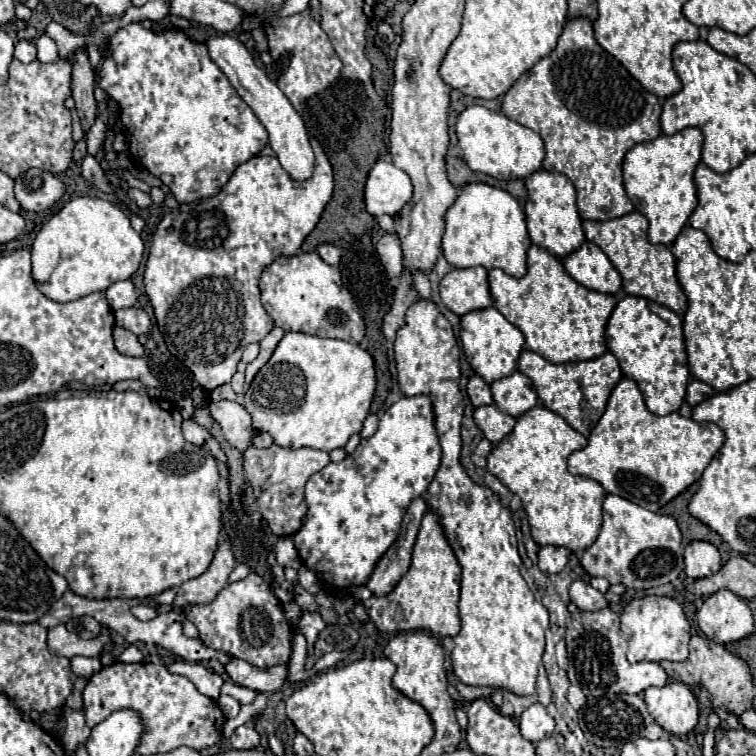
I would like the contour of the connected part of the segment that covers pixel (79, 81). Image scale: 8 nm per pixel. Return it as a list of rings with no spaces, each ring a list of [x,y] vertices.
[[[77,53],[75,61],[73,61],[73,83],[71,83],[71,91],[73,91],[73,99],[75,99],[75,107],[77,107],[77,115],[81,119],[83,125],[83,133],[89,133],[89,127],[95,121],[95,97],[93,97],[93,87],[95,87],[95,73],[93,67],[89,63],[87,53]]]

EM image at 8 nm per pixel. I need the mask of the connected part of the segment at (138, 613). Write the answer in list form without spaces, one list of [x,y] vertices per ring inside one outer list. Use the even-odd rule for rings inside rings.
[[[133,605],[131,613],[139,619],[139,621],[151,621],[155,617],[155,607],[151,605]]]

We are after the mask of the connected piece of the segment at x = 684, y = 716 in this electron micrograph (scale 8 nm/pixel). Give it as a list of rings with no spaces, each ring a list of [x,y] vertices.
[[[667,683],[665,687],[649,687],[645,691],[649,715],[671,735],[681,737],[693,731],[699,721],[699,703],[691,689],[681,683]]]

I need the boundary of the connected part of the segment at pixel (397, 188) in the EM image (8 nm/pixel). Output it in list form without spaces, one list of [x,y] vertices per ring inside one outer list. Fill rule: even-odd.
[[[389,159],[373,165],[365,185],[365,205],[373,217],[397,215],[413,197],[411,177]]]

